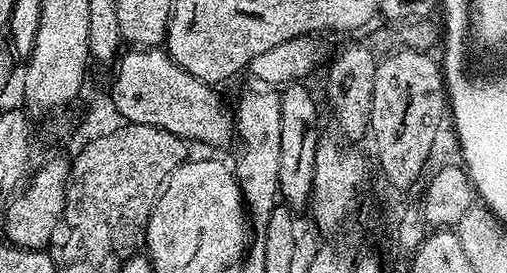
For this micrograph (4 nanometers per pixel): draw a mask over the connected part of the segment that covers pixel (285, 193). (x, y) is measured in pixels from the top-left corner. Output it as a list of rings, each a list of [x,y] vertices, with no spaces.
[[[290,83],[281,90],[280,96],[280,175],[278,192],[281,200],[291,210],[299,211],[311,204],[314,196],[314,176],[316,175],[316,147],[318,134],[318,105],[314,97],[305,89],[305,84]]]

